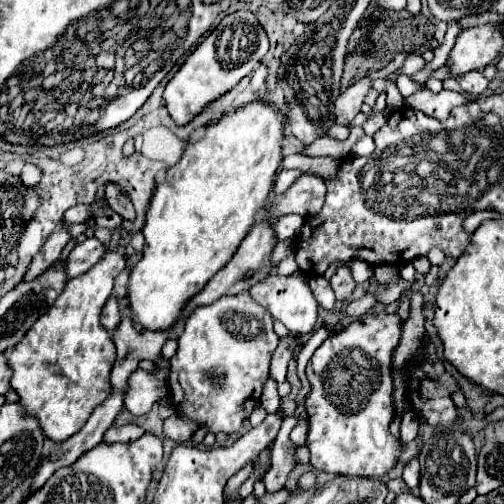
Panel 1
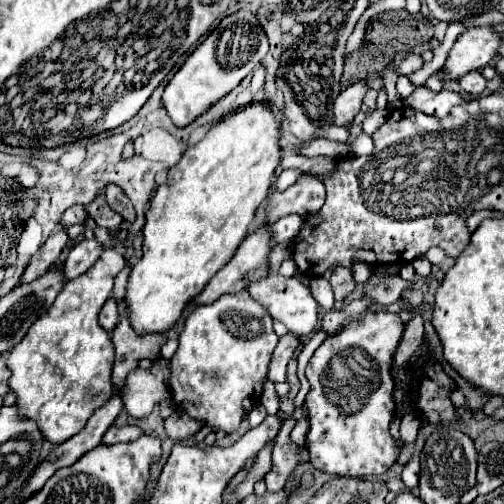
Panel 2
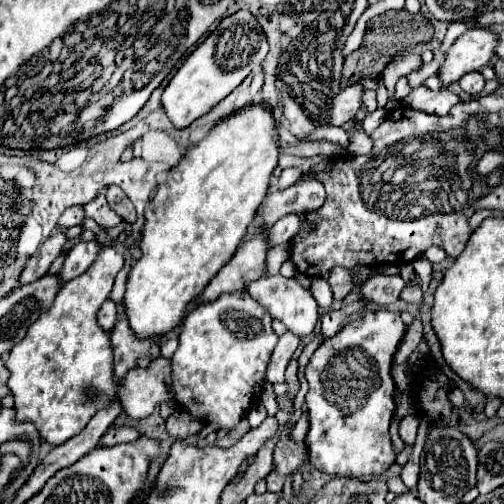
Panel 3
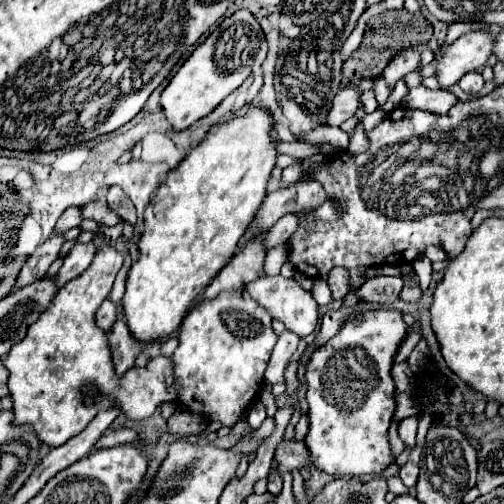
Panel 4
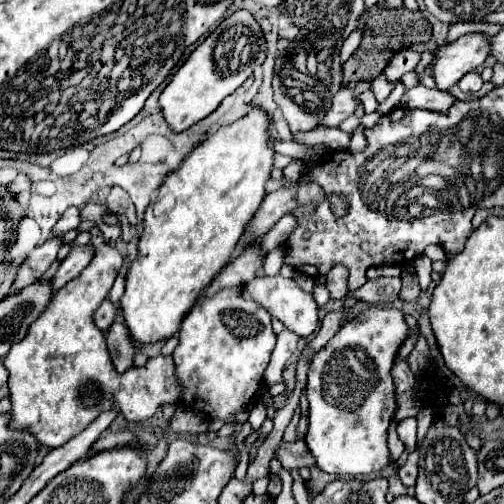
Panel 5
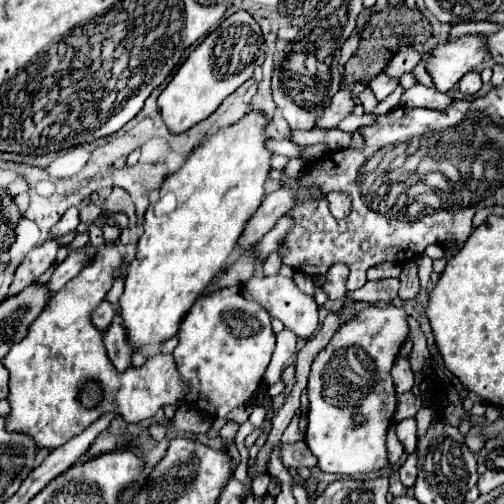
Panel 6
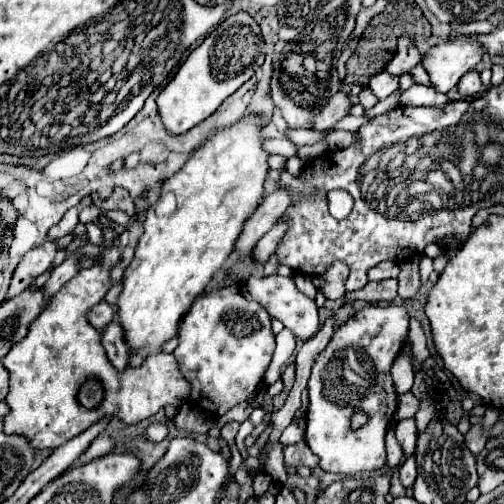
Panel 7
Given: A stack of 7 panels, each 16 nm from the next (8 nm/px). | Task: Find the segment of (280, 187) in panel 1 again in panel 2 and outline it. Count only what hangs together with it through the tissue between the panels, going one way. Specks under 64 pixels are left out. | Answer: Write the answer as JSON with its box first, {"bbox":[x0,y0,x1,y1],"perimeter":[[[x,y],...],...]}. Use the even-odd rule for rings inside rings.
{"bbox":[276,169,302,192],"perimeter":[[[284,169],[282,174],[276,180],[276,192],[284,192],[288,186],[291,186],[302,175],[299,169]]]}

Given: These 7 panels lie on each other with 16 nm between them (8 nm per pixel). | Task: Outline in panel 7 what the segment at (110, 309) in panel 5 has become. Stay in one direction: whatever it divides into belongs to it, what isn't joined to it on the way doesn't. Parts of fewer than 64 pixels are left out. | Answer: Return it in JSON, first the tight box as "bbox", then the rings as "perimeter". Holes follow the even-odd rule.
{"bbox":[88,300,114,330],"perimeter":[[[102,300],[88,316],[90,316],[90,320],[92,320],[92,326],[96,326],[96,330],[104,330],[110,322],[112,322],[112,318],[114,318],[114,308],[106,302],[106,300]]]}

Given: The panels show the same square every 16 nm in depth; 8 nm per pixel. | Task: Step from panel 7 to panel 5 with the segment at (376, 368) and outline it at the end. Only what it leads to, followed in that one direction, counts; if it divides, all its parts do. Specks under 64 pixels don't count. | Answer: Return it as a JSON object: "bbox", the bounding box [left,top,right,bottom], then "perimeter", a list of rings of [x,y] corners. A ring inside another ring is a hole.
{"bbox":[304,308,408,476],"perimeter":[[[368,308],[360,312],[358,318],[346,322],[338,334],[314,354],[308,368],[308,434],[304,438],[308,450],[312,452],[316,466],[322,472],[336,476],[360,476],[376,474],[392,464],[388,450],[388,426],[394,416],[394,382],[390,368],[394,356],[408,336],[408,326],[404,322],[404,312],[396,308]]]}

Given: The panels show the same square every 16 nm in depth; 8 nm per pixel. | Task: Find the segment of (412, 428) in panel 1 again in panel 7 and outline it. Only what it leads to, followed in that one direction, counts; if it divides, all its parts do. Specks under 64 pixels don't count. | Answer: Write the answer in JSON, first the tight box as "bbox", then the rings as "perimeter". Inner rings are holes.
{"bbox":[396,418,416,456],"perimeter":[[[414,418],[400,420],[396,424],[396,438],[400,440],[406,456],[414,454],[414,450],[416,450],[416,420]]]}

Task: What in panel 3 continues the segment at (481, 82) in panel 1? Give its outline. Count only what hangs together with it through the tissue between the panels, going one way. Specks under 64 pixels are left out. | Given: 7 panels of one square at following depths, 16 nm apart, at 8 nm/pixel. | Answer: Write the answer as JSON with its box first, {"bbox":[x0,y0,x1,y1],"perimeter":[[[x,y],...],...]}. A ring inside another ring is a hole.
{"bbox":[458,72,486,96],"perimeter":[[[468,72],[468,76],[462,76],[458,84],[460,84],[460,88],[462,88],[466,94],[470,94],[470,96],[478,96],[478,94],[484,90],[486,80],[482,78],[480,72]]]}

